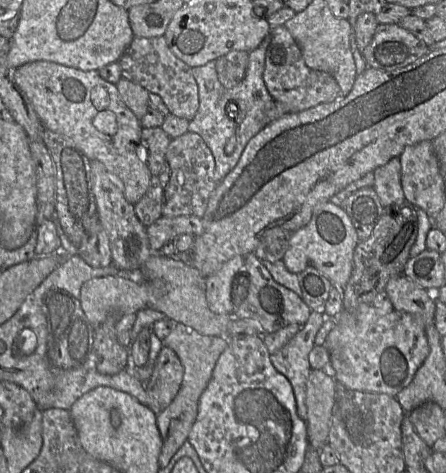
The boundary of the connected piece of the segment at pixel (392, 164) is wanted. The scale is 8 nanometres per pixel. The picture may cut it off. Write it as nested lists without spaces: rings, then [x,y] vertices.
[[[399,156],[390,159],[374,171],[373,188],[383,207],[405,201],[401,184],[401,163]]]

